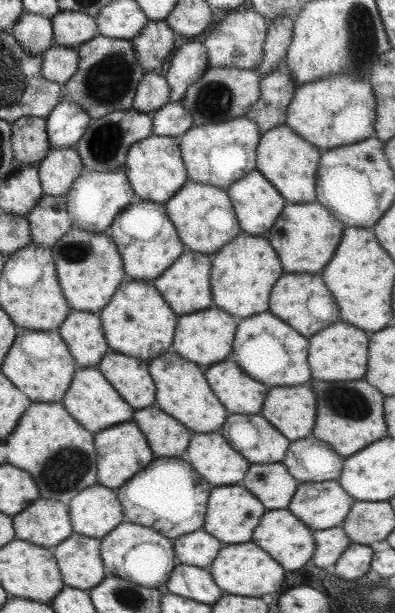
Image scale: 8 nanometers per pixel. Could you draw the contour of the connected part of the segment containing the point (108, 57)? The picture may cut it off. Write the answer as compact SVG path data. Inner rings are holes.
M95 36L75 48L77 70L62 85L62 97L81 106L91 120L101 118L113 111L131 110L136 86L144 72L135 59L129 40Z

